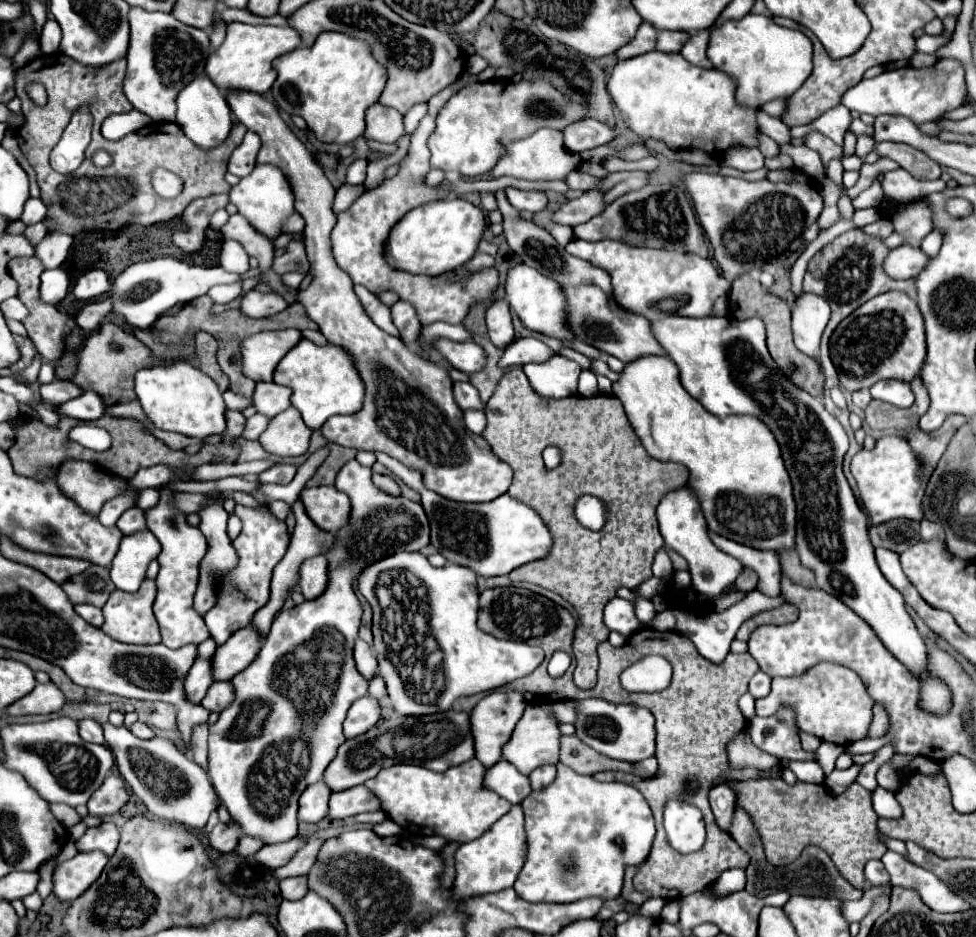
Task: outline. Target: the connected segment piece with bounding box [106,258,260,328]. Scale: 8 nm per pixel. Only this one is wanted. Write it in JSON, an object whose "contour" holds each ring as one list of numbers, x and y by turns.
{"contour":[[154,258,148,262,138,262,126,268,110,286,108,286,108,300,112,302,112,310,120,314,130,326,136,328,150,328,154,320,158,320,166,310,174,304,190,302,192,298,204,296,216,284,234,284,240,280,256,278,260,280,260,270,248,270,246,274,228,274,220,266,204,268,204,266,190,266,176,258]]}

